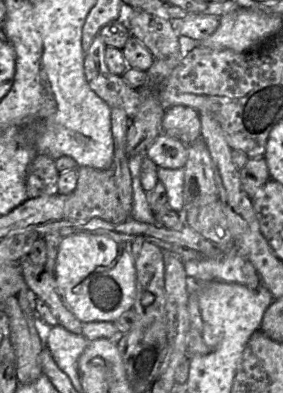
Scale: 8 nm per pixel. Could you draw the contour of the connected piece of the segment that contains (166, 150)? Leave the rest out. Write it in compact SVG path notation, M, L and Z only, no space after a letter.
M164 133L153 140L145 155L157 166L168 169L184 168L188 159L187 145Z

